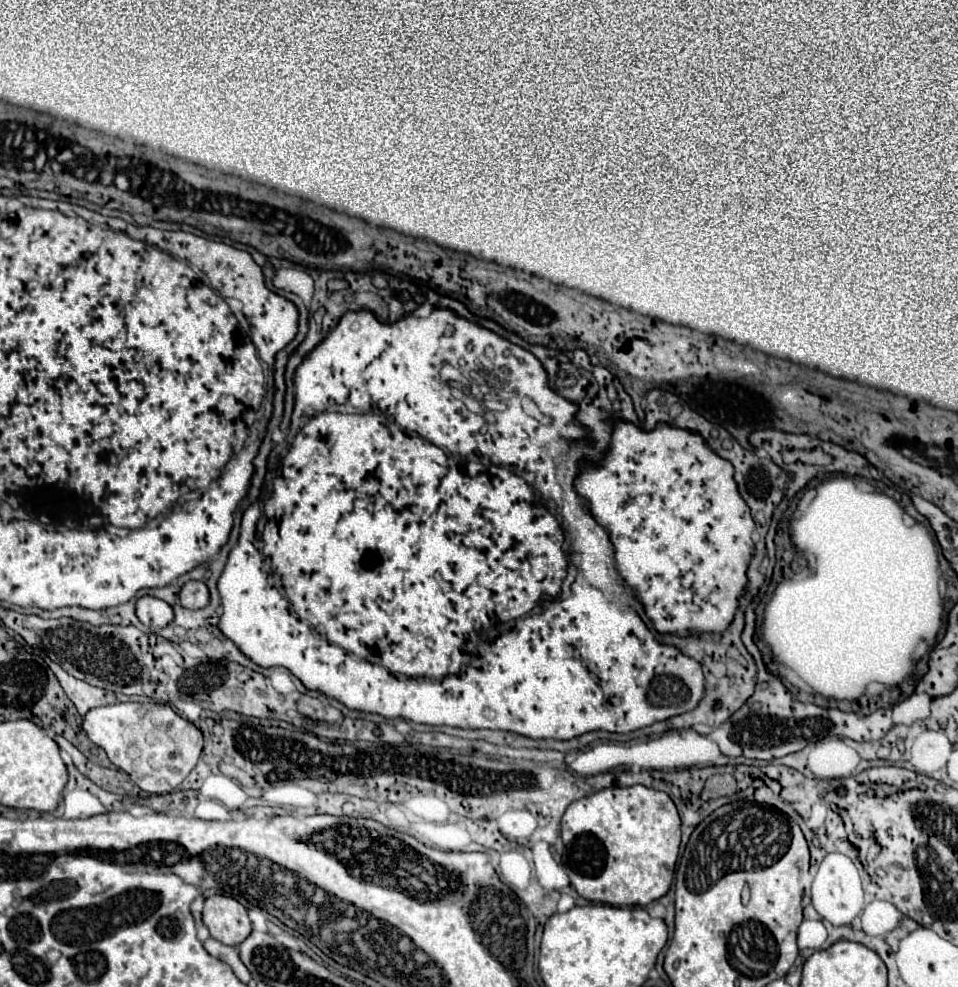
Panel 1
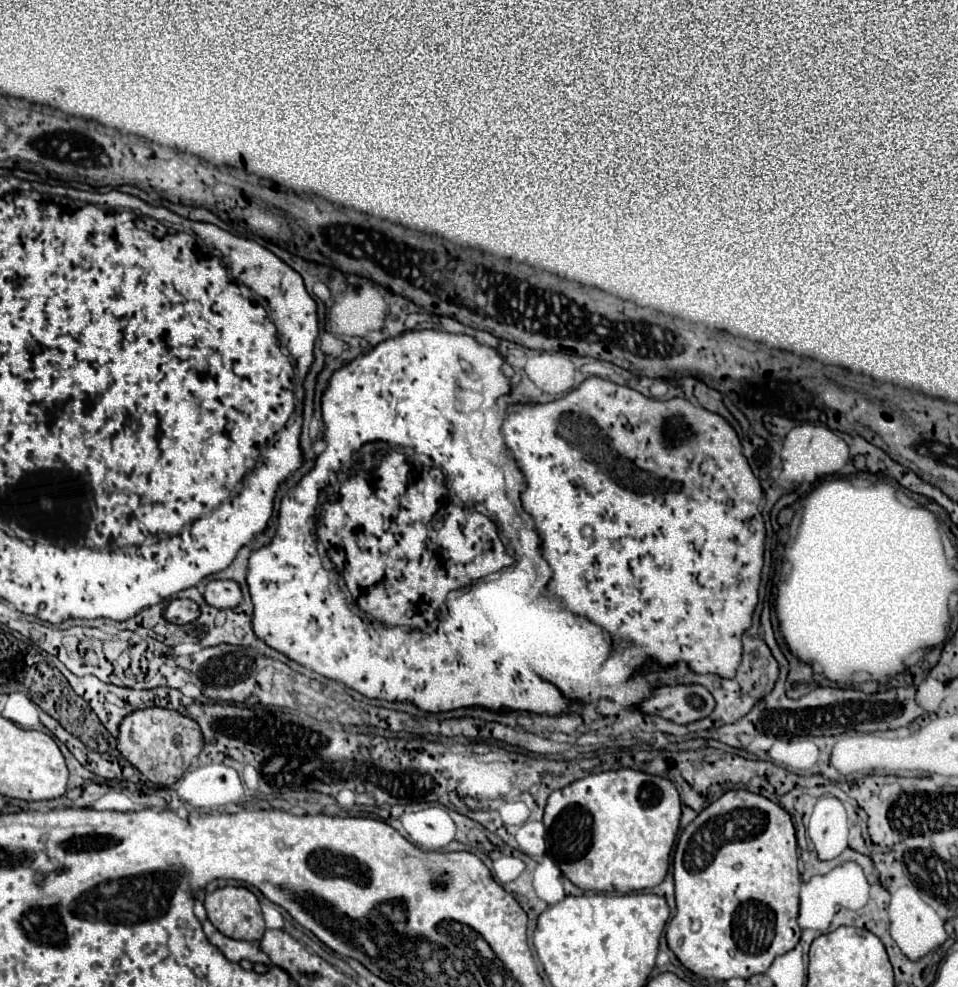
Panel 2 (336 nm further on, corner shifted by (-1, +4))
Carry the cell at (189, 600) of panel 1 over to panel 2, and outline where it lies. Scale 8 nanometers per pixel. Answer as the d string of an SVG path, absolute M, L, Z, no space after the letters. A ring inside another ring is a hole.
M213 580L205 586L203 598L213 608L235 608L241 602L241 588L233 580Z

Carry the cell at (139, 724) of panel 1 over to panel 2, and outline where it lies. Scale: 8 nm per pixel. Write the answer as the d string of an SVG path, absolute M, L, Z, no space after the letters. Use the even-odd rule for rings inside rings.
M169 708L135 710L119 724L117 750L127 758L147 780L157 786L173 786L189 768L191 760L203 748L203 734L195 720Z

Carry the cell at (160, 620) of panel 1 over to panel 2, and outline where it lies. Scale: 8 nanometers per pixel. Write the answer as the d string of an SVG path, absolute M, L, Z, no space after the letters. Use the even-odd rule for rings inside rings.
M173 598L163 612L163 618L173 624L189 624L197 616L199 616L197 604L193 600L181 600L181 598Z

